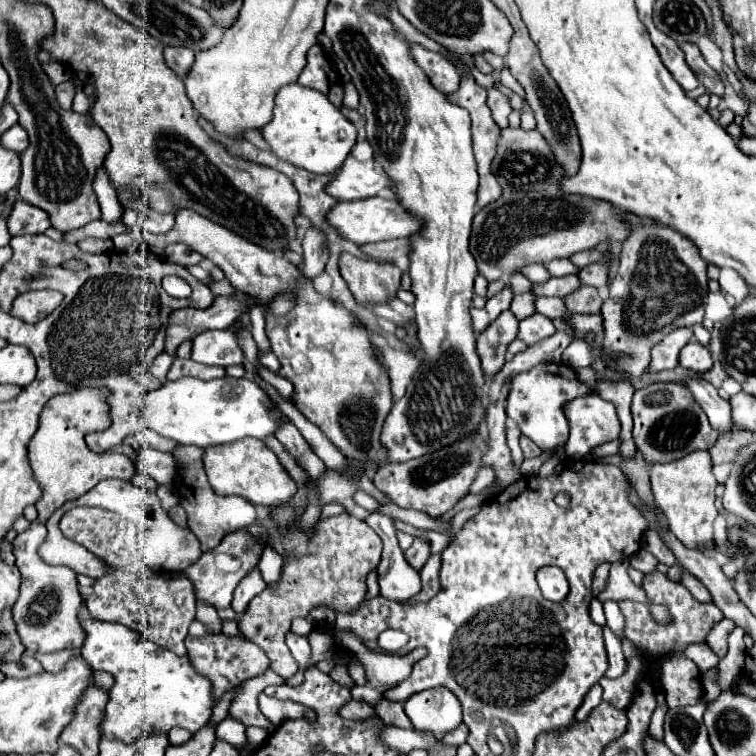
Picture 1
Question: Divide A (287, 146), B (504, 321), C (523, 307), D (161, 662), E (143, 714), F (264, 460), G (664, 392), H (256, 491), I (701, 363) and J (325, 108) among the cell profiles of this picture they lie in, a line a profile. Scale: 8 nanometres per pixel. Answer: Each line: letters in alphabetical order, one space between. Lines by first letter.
A J
B
C
D E
F H
G
I

